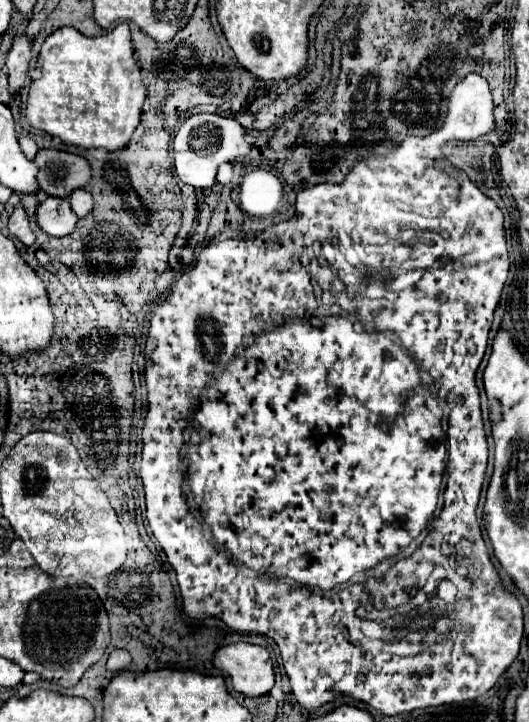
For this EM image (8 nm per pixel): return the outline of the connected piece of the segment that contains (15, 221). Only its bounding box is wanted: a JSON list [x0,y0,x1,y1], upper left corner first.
[8,206,36,246]

